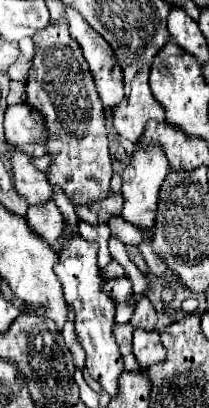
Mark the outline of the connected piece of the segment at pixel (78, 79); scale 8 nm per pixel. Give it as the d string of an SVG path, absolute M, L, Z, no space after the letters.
M65 20L49 24L45 32L37 32L33 42L35 56L27 76L25 104L37 110L47 124L45 148L51 156L47 180L53 186L59 186L73 206L103 200L109 196L113 168L105 134L105 116L101 112L101 102L97 100L97 90L93 88L93 78L89 76L89 66L77 44L73 44Z

